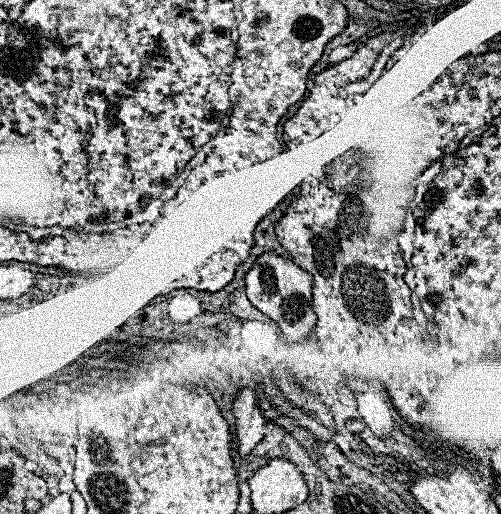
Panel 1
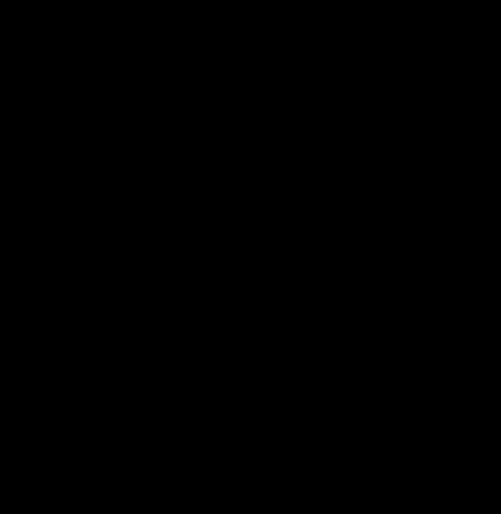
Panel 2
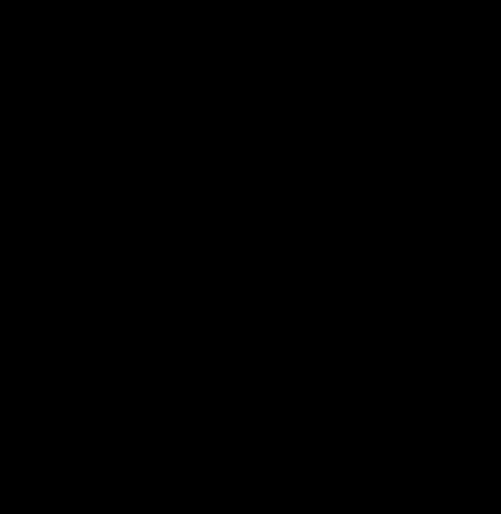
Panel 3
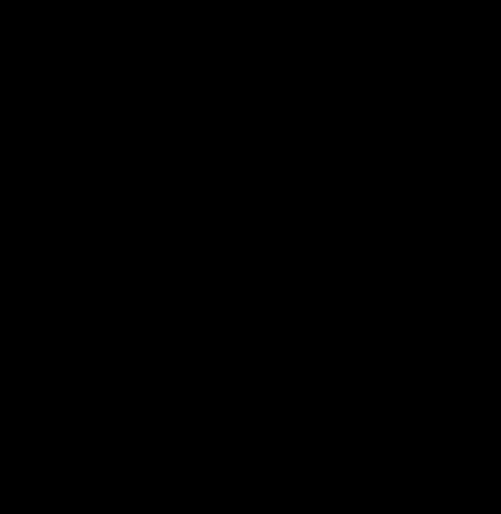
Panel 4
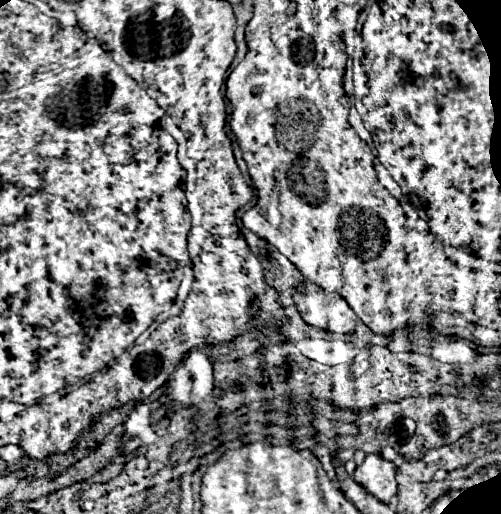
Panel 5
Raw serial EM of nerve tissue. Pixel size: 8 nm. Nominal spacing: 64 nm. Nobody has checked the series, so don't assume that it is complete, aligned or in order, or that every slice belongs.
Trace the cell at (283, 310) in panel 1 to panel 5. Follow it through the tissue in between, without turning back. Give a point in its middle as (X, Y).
(314, 304)

